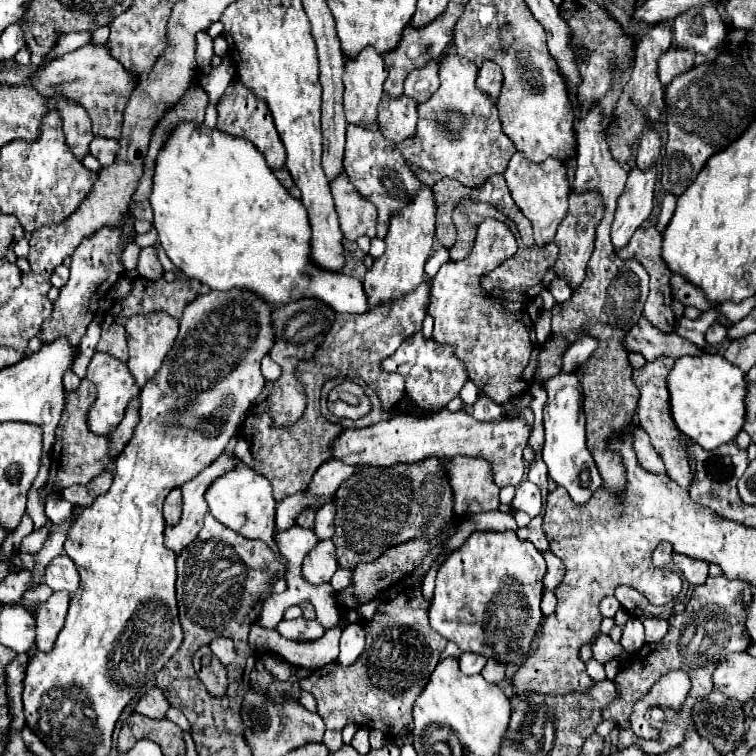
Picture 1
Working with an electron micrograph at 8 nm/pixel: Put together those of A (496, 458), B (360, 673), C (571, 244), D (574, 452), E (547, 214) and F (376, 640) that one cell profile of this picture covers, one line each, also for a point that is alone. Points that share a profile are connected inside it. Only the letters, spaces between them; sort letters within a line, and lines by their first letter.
A
B F
C
D
E

